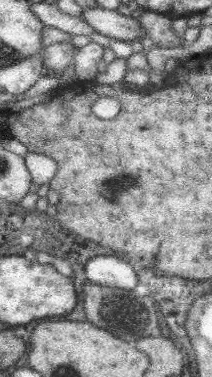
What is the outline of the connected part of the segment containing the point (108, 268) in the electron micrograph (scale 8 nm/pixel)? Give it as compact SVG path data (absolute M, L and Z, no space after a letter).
M99 255L87 263L85 269L87 279L99 285L113 286L123 289L135 289L139 277L131 263L115 257L115 255Z

